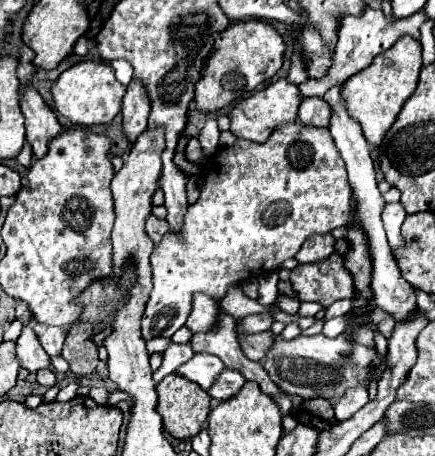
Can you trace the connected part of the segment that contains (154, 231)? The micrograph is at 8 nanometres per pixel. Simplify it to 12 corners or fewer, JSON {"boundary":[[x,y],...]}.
{"boundary":[[154,214],[146,218],[146,234],[158,244],[168,222]]}

